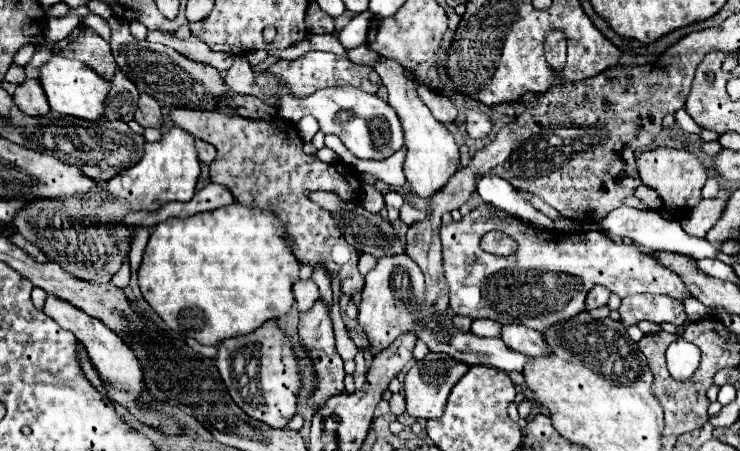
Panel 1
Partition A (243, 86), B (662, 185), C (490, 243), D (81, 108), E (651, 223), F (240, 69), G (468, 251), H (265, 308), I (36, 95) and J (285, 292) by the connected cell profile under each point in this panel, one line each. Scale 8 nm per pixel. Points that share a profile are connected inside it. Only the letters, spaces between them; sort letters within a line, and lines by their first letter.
A F
B
C
D
E
G
H J
I

